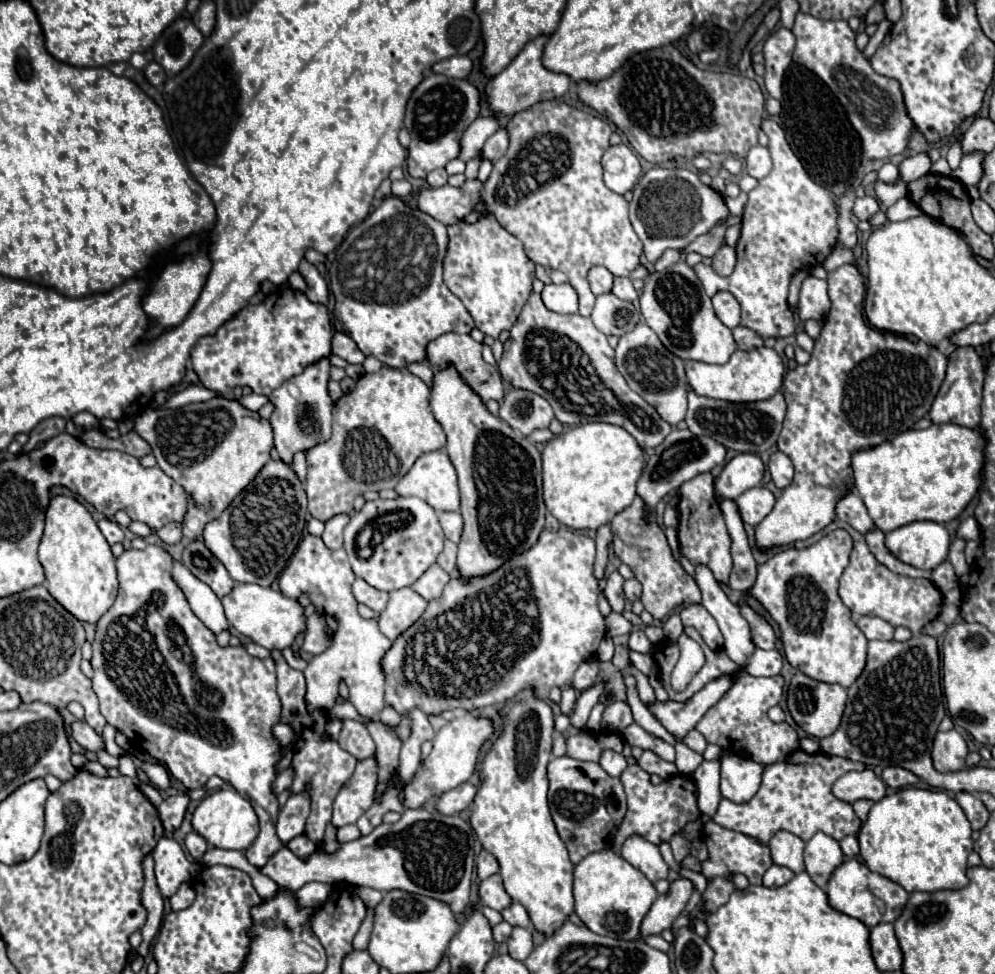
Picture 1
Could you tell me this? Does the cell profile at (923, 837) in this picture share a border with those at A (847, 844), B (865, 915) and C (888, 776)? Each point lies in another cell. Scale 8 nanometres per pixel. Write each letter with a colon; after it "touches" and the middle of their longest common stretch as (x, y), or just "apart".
A: touches (859, 845)
B: touches (883, 875)
C: touches (908, 786)

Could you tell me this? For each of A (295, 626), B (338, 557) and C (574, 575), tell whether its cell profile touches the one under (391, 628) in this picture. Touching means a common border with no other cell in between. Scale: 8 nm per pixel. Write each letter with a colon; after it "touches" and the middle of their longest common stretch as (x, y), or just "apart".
A: apart
B: touches (381, 631)
C: touches (412, 624)

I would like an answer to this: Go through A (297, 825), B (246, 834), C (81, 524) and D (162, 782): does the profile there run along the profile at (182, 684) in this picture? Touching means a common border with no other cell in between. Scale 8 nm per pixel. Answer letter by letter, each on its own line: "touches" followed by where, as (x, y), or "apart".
A: touches (275, 829)
B: touches (254, 813)
C: touches (116, 594)
D: touches (165, 768)

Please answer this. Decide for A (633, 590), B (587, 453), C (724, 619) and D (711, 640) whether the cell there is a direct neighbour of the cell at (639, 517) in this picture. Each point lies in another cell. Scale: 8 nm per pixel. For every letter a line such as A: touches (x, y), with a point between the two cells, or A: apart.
A: touches (640, 585)
B: touches (622, 510)
C: touches (698, 588)
D: touches (688, 605)

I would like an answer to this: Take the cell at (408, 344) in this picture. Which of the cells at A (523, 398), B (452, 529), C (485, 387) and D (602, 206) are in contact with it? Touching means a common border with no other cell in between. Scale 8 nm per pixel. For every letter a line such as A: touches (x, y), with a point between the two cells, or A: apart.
A: apart
B: apart
C: touches (438, 337)
D: touches (431, 216)

